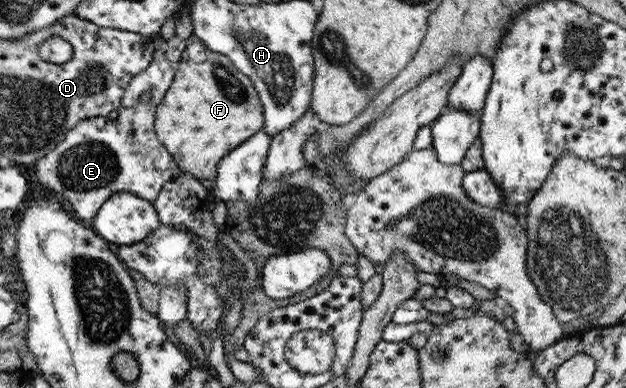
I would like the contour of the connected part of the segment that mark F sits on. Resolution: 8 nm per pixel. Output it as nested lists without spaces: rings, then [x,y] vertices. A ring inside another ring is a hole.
[[[194,35],[189,42],[192,46],[198,46],[198,50],[196,54],[185,50],[184,56],[177,62],[172,83],[160,105],[156,107],[155,134],[178,162],[182,173],[190,172],[201,180],[214,180],[220,158],[224,158],[228,152],[235,150],[250,136],[254,136],[260,128],[263,129],[262,104],[258,100],[258,92],[252,86],[252,80],[244,76],[228,57],[208,48]]]

